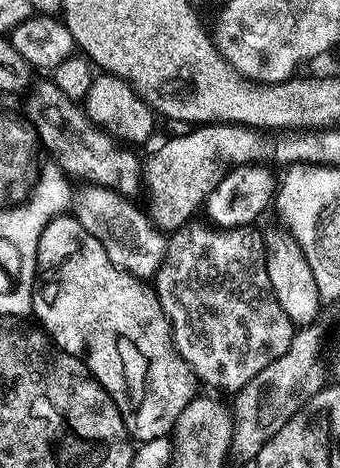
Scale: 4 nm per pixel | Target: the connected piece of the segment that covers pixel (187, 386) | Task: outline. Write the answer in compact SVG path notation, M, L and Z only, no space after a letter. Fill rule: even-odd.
M40 239L38 241L38 251L44 251L44 267L36 267L36 285L40 291L40 307L44 307L44 315L38 320L39 326L46 329L49 336L54 337L55 342L63 346L65 351L72 355L81 355L88 364L88 371L95 376L101 374L100 371L108 371L113 367L116 371L132 371L135 367L141 367L144 371L152 371L155 367L168 367L172 362L172 375L102 375L101 383L108 391L112 392L112 399L118 405L118 409L124 417L124 424L130 433L134 433L135 438L140 443L145 443L151 439L162 439L171 436L172 426L178 421L178 413L182 413L182 409L186 409L186 405L190 405L192 399L197 398L198 378L192 371L192 366L185 359L178 357L176 344L172 337L172 325L167 315L164 314L162 305L156 301L156 292L145 280L136 278L128 271L124 271L118 265L114 265L114 261L110 261L110 257L106 257L106 249L102 249L102 241L96 243L80 243L80 247L68 247L68 243L56 243L56 239L52 239L52 243L48 243L48 239Z

